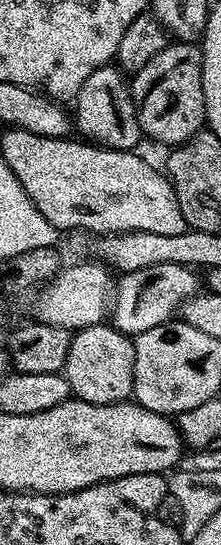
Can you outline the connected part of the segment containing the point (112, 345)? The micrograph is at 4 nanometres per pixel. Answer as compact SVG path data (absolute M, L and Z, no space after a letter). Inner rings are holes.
M110 323L83 327L75 332L62 372L67 377L72 395L80 400L88 401L90 404L125 402L127 400L125 398L132 395L135 352L136 346L133 338L123 331L117 330ZM84 335L88 335L88 355L84 355L84 347L80 347L80 339L84 339ZM96 339L100 339L100 343L104 343L104 347L100 347L100 355L92 355L92 347L96 347ZM100 375L104 375L104 383L108 383L108 375L112 375L112 379L116 379L116 383L112 383L112 391L104 391L104 387L96 387L96 379L100 379Z

